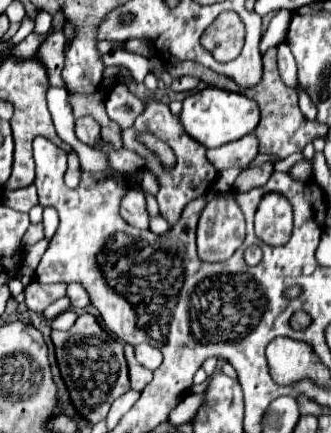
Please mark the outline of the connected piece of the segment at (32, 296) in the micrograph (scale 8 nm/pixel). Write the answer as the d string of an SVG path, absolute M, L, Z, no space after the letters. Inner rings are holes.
M32 280L26 286L26 306L34 312L44 312L44 308L50 306L54 300L66 296L66 288L68 288L66 282L40 286L36 280Z

